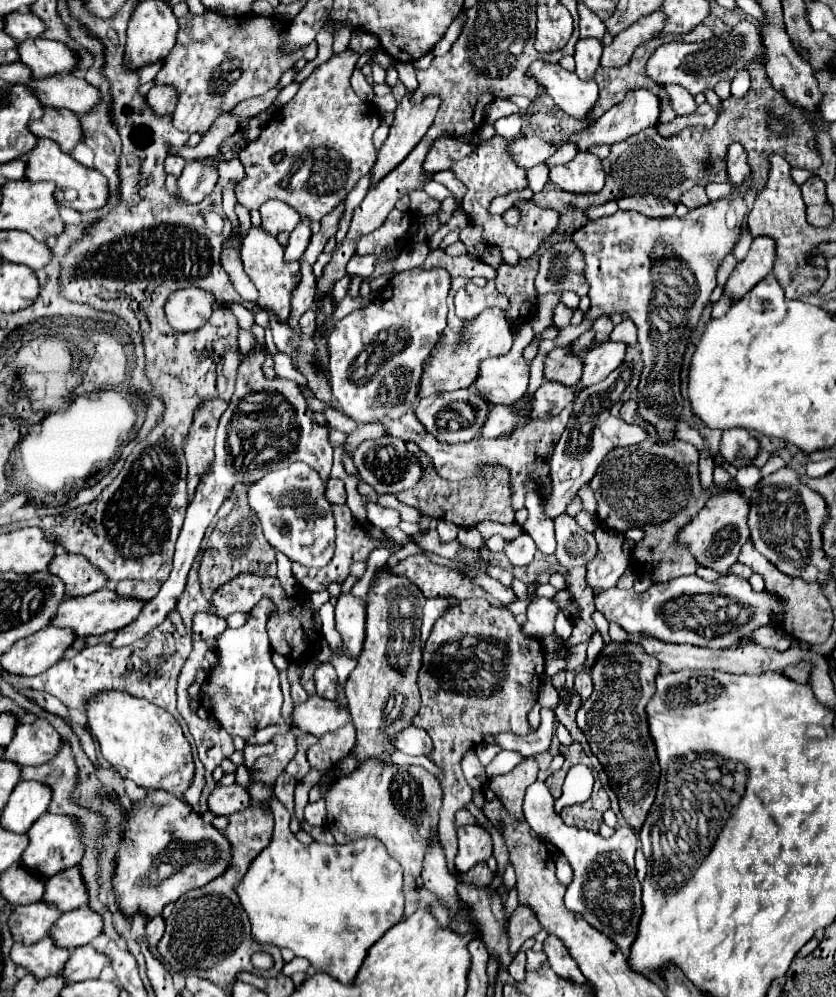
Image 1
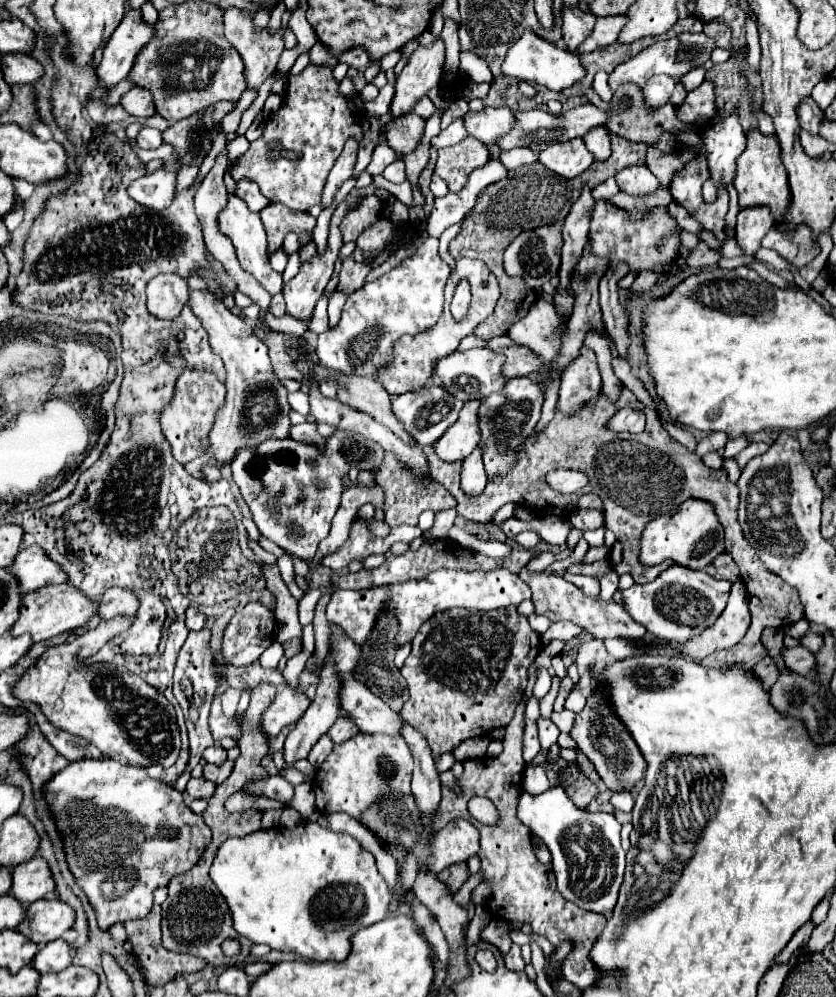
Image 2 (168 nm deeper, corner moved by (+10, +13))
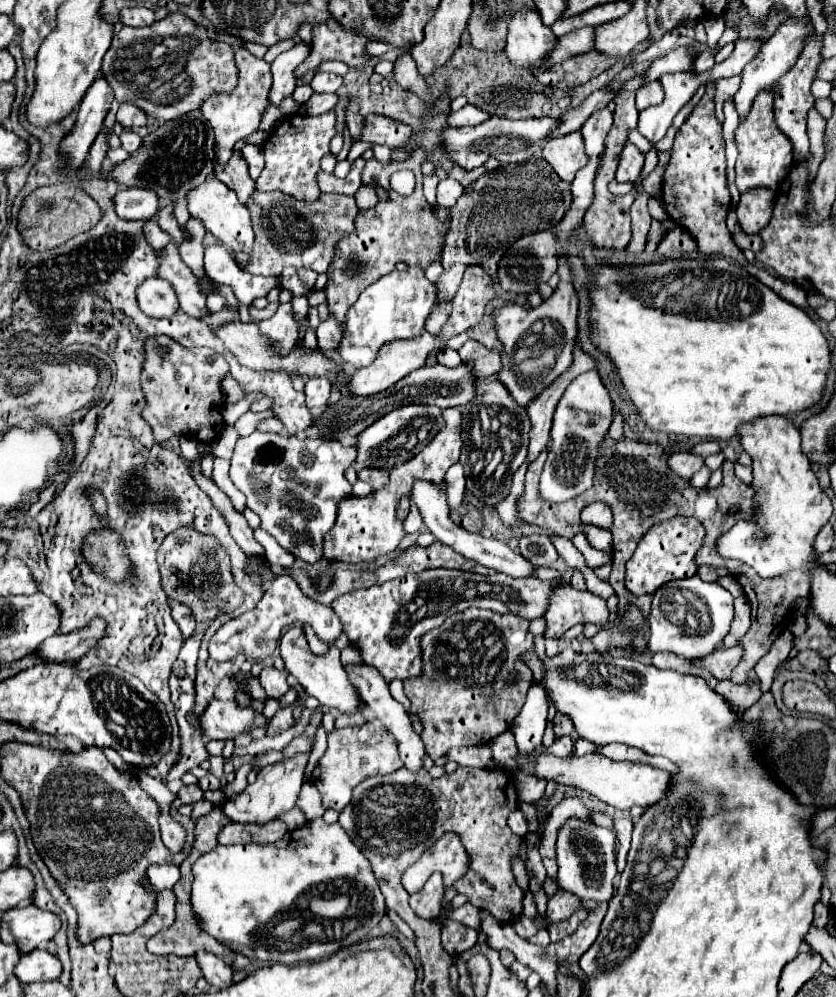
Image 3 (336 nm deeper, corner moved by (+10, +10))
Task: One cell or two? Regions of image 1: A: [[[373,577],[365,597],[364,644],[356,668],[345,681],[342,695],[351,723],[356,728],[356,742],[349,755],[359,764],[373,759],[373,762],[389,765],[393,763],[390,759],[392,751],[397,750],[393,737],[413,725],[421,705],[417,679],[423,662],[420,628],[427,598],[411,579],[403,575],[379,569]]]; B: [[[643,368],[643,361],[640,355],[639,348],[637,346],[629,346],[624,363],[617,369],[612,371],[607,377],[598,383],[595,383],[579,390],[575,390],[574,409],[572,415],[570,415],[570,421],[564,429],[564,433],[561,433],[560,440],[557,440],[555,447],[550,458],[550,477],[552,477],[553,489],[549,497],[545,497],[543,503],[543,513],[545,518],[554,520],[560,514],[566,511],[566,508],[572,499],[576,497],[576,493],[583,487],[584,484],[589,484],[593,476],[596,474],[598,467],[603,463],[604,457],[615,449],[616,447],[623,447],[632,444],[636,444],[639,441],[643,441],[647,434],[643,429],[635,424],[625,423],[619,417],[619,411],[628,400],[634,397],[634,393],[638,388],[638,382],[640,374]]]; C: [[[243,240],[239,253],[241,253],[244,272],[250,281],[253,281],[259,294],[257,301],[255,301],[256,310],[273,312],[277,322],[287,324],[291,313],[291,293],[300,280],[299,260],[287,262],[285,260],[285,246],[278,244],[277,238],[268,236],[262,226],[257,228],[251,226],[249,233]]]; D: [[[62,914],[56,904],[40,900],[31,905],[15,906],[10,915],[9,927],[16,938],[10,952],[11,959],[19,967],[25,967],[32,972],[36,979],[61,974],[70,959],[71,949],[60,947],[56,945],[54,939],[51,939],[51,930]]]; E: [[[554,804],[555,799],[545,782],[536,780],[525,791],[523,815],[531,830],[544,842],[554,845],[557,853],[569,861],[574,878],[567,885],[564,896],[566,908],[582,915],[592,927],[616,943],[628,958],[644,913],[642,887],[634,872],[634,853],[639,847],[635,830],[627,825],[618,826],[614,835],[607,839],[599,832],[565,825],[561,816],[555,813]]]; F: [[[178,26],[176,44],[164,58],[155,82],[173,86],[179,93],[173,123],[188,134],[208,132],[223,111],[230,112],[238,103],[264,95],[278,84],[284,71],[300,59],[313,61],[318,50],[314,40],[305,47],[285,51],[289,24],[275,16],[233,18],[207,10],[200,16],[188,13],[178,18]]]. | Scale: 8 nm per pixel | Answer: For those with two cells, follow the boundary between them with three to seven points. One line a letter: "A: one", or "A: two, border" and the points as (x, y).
A: one
B: one
C: one
D: two, border (50, 936), (41, 938), (31, 944), (25, 944), (19, 938), (16, 939)
E: one
F: one

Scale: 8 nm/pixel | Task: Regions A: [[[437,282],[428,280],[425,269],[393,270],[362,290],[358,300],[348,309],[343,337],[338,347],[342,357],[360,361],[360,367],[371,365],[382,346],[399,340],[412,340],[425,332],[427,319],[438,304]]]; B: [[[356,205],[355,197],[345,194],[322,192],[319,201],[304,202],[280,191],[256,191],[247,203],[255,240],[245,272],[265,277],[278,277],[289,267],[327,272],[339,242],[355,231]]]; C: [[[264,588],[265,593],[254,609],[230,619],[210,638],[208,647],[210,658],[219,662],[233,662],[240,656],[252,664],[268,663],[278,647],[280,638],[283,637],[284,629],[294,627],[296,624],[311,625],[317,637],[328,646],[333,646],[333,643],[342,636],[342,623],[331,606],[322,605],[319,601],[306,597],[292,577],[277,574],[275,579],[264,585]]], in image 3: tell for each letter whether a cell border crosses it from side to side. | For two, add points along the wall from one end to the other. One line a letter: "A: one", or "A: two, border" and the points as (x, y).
A: one
B: one
C: one

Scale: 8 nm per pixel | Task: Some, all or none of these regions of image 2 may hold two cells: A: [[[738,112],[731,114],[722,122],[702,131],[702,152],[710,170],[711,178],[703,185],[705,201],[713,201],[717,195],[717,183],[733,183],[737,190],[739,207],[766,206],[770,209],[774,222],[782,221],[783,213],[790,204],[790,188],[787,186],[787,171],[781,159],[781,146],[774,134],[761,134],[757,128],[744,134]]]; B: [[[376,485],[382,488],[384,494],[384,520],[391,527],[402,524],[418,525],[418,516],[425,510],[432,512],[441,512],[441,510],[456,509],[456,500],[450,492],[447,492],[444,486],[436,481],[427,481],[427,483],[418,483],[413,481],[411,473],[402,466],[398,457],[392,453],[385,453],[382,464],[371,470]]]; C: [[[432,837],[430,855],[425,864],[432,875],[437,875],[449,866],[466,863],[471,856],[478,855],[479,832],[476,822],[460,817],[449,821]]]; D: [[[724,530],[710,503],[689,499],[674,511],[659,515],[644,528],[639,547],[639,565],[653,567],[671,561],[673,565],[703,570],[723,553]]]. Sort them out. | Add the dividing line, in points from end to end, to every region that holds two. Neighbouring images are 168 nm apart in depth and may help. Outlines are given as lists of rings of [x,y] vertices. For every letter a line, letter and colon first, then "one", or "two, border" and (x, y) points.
A: two, border (747, 135), (745, 148), (735, 160), (736, 172), (733, 182)
B: one
C: one
D: one

